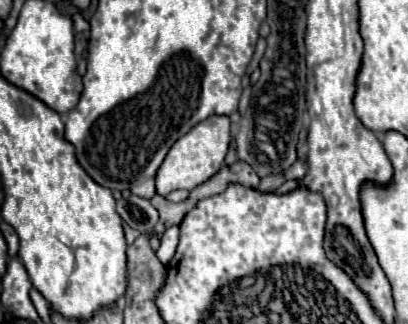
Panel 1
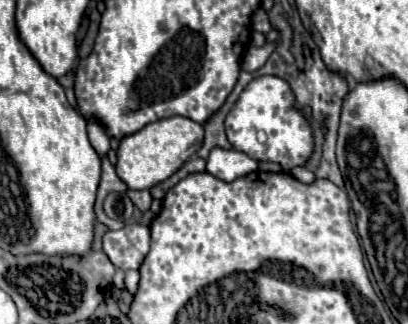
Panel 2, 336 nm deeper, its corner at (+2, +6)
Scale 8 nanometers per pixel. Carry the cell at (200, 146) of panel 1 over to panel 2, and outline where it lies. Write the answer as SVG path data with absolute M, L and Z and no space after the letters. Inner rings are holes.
M167 117L145 125L133 135L127 135L119 141L117 149L117 175L129 189L151 189L153 185L171 177L189 157L197 153L203 143L203 125L187 117Z

